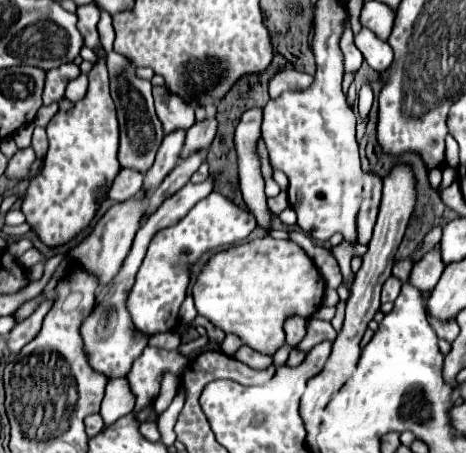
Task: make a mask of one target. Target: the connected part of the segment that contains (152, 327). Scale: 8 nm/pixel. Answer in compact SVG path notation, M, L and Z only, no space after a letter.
M212 191L208 197L198 201L182 221L172 227L156 231L152 237L146 257L134 279L134 287L128 291L126 309L130 311L134 329L144 335L174 331L180 323L178 311L186 297L190 267L206 253L224 245L236 245L256 229L256 219L250 211L238 207L228 197Z

